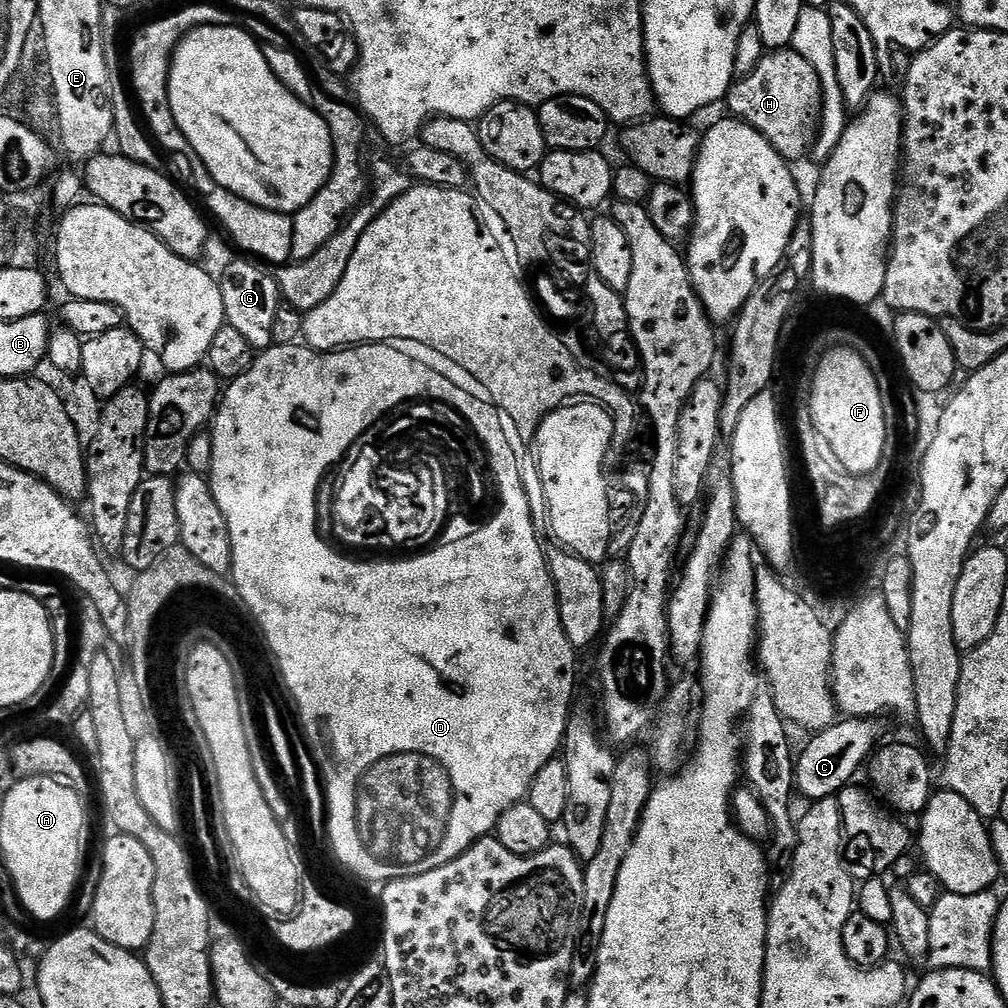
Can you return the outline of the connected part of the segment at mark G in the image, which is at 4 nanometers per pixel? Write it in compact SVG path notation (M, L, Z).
M236 258L218 281L222 290L224 318L227 324L234 326L234 330L246 337L252 349L263 350L272 347L274 343L272 335L276 332L276 315L282 309L282 297L275 275L271 271L263 272L259 263L244 259Z

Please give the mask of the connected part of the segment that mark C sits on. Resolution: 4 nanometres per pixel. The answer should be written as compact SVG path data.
M840 718L840 719L837 719L835 724L830 725L829 728L823 728L821 732L815 733L815 735L811 737L812 741L810 741L809 744L806 745L805 748L801 750L801 752L799 749L798 755L795 757L795 760L794 760L795 791L799 793L799 795L801 792L801 794L804 795L806 798L805 801L815 802L818 800L833 799L833 797L835 797L837 793L839 793L844 787L851 785L853 781L857 779L855 778L856 771L858 771L859 768L861 771L861 769L865 767L866 761L869 759L869 757L871 757L872 753L875 752L878 747L878 741L876 741L876 739L878 739L880 736L880 728L876 724L879 724L879 723L877 723L877 721L872 718Z

